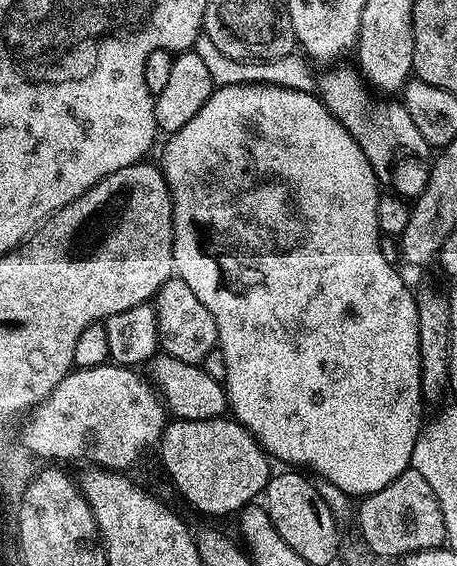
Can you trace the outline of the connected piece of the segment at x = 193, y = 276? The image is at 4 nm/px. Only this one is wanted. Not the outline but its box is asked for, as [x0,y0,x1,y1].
[159,84,423,498]

